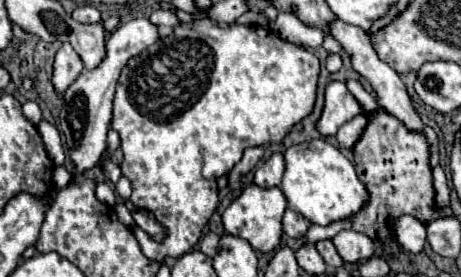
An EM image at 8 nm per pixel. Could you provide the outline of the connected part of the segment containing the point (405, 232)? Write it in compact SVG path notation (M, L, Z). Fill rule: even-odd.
M403 215L395 221L395 235L401 247L409 253L421 253L425 247L425 225L411 215Z

